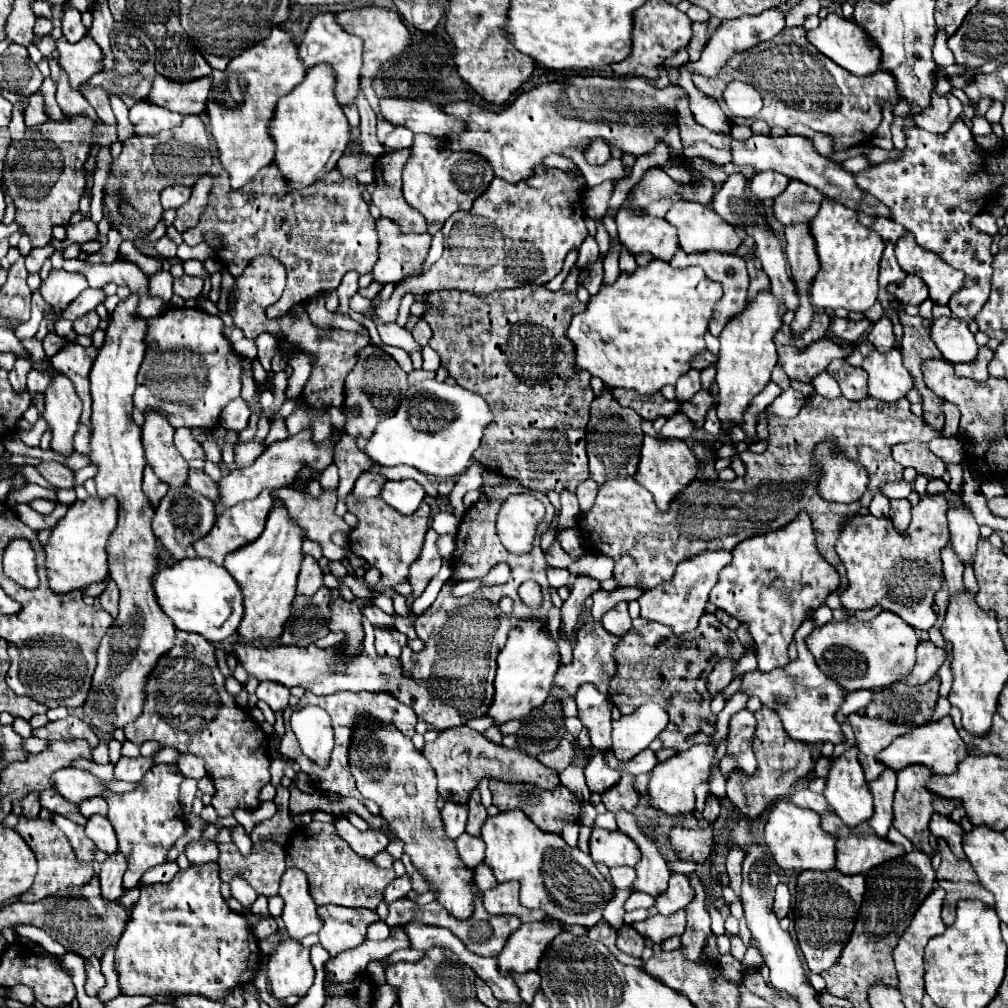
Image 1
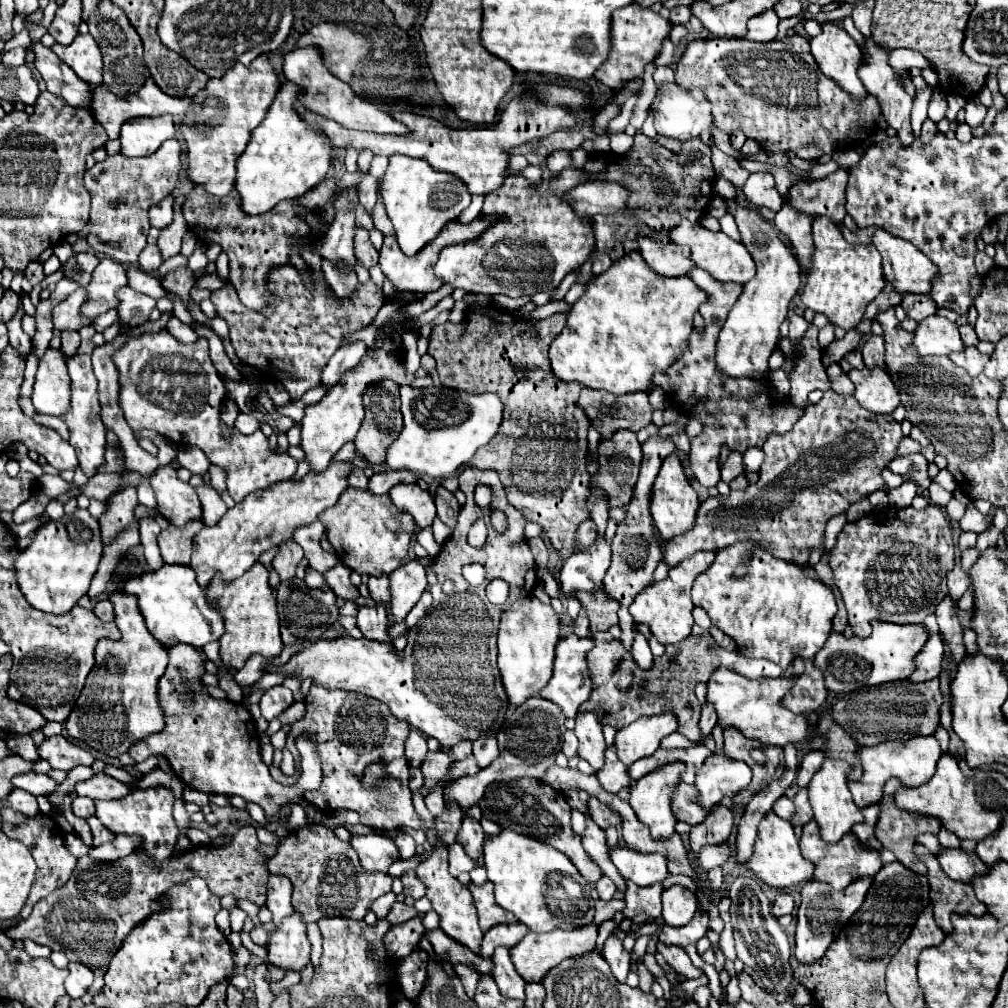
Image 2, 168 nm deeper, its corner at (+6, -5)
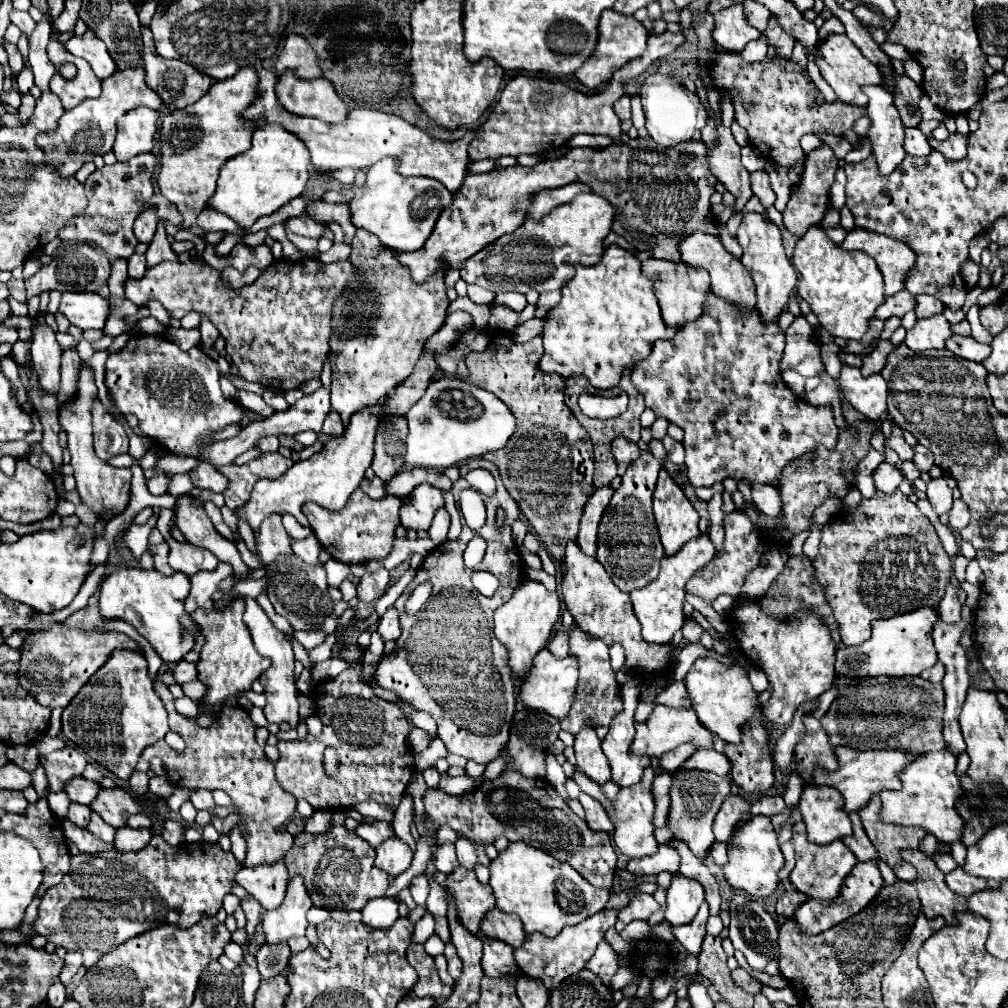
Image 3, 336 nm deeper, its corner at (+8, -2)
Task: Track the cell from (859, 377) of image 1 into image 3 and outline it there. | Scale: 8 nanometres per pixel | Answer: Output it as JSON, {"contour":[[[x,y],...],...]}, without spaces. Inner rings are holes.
{"contour":[[[834,342],[822,346],[822,362],[824,362],[824,368],[826,368],[826,372],[828,372],[834,380],[838,380],[840,370],[842,370],[842,362],[840,362],[840,358],[838,358],[838,352],[840,352],[840,348],[838,348]]]}

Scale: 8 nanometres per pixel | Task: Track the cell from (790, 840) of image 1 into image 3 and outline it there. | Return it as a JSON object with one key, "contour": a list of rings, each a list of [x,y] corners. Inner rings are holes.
{"contour":[[[754,816],[734,838],[734,846],[728,850],[728,864],[724,866],[726,880],[732,888],[744,890],[754,898],[768,898],[780,886],[780,870],[784,868],[784,856],[780,852],[778,834],[768,816]]]}

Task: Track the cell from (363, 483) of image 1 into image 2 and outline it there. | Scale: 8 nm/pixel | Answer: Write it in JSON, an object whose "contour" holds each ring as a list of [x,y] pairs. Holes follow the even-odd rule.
{"contour":[[[382,471],[370,479],[368,491],[374,495],[384,495],[398,483],[416,483],[418,479],[420,477],[412,471]]]}

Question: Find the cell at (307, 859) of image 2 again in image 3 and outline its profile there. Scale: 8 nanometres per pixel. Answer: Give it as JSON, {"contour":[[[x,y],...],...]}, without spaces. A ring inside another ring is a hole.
{"contour":[[[334,826],[326,834],[300,832],[290,852],[286,852],[284,864],[290,878],[304,878],[312,904],[326,910],[362,910],[368,900],[384,896],[390,886],[386,872],[374,866],[374,848],[344,826]]]}

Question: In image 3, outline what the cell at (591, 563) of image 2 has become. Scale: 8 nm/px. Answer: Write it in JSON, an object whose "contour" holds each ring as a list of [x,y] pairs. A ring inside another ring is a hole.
{"contour":[[[600,488],[586,502],[586,508],[584,508],[584,514],[580,520],[580,534],[578,534],[578,546],[586,556],[596,556],[598,526],[600,526],[606,506],[610,504],[612,494],[614,494],[612,488]]]}

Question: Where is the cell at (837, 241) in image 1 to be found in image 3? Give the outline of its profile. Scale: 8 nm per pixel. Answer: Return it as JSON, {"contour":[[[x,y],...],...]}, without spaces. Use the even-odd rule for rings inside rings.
{"contour":[[[810,226],[796,244],[792,264],[798,272],[798,294],[810,304],[822,328],[832,336],[860,340],[868,328],[868,320],[884,302],[884,280],[876,260],[866,256],[866,252],[840,248],[826,236],[822,226]]]}

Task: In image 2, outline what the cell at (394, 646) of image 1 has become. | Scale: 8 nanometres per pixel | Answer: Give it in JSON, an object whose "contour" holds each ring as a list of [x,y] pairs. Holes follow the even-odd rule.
{"contour":[[[376,603],[374,607],[360,607],[358,611],[358,627],[364,633],[366,639],[376,639],[376,641],[388,641],[386,629],[388,629],[388,619],[386,619],[386,609],[384,603]]]}

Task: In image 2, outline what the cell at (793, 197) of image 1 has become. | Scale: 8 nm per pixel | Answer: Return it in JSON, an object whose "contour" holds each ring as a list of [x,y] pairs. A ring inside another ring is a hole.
{"contour":[[[838,169],[836,173],[812,181],[812,183],[796,183],[790,189],[788,203],[792,203],[796,209],[808,213],[808,215],[826,215],[834,223],[842,223],[846,215],[846,189],[848,173],[846,169]]]}

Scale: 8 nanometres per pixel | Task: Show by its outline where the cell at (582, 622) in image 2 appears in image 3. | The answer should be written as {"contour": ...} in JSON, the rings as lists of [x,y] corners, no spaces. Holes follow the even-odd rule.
{"contour":[[[576,624],[568,626],[568,628],[562,628],[560,632],[556,632],[550,640],[550,652],[554,652],[554,656],[566,656],[568,654],[568,636],[570,636],[570,630],[574,630]]]}

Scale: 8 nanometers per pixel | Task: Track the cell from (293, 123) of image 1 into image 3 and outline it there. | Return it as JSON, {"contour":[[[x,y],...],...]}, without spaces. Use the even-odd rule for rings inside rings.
{"contour":[[[262,124],[252,136],[252,148],[230,158],[220,172],[218,190],[210,208],[228,214],[238,226],[250,228],[260,216],[276,212],[280,206],[300,196],[310,178],[310,150],[280,124]]]}

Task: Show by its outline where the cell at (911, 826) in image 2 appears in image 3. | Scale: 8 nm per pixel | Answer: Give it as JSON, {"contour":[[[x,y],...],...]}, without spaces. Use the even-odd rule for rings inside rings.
{"contour":[[[874,794],[870,798],[870,804],[860,810],[864,830],[866,830],[868,838],[872,840],[872,844],[876,846],[878,858],[888,862],[900,880],[914,882],[918,872],[916,872],[916,868],[906,864],[906,860],[902,860],[900,850],[918,848],[926,836],[926,830],[918,828],[918,826],[898,826],[898,824],[882,822],[880,820],[880,806],[882,806],[880,796]]]}

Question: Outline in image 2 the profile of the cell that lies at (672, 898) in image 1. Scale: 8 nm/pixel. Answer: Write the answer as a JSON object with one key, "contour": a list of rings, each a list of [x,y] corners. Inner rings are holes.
{"contour":[[[672,885],[662,893],[662,919],[666,925],[682,927],[692,921],[698,911],[698,895],[682,885]]]}

